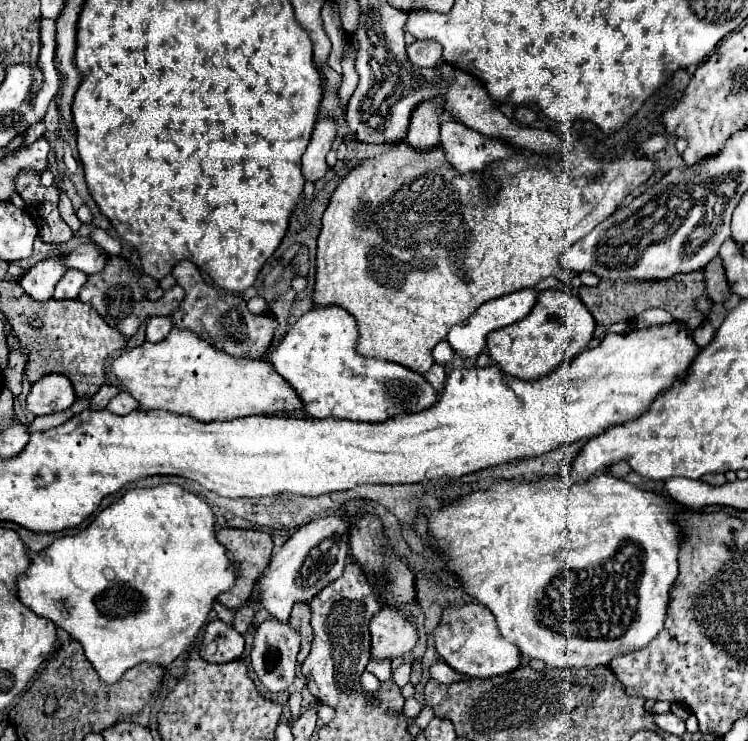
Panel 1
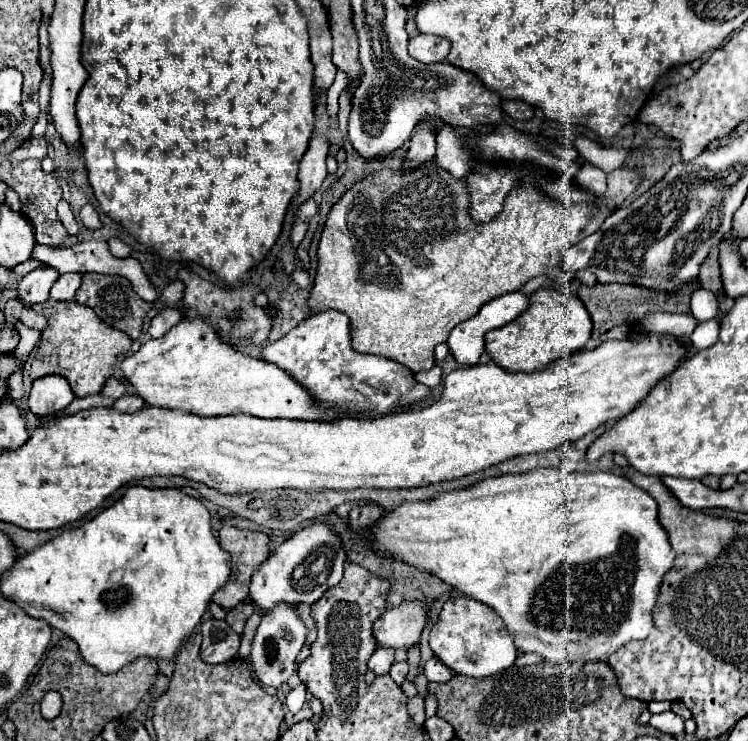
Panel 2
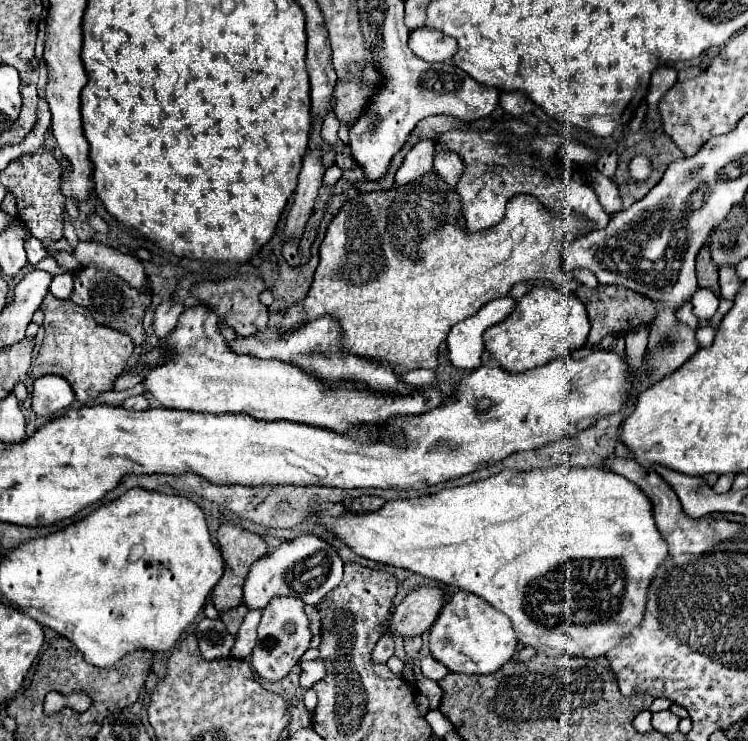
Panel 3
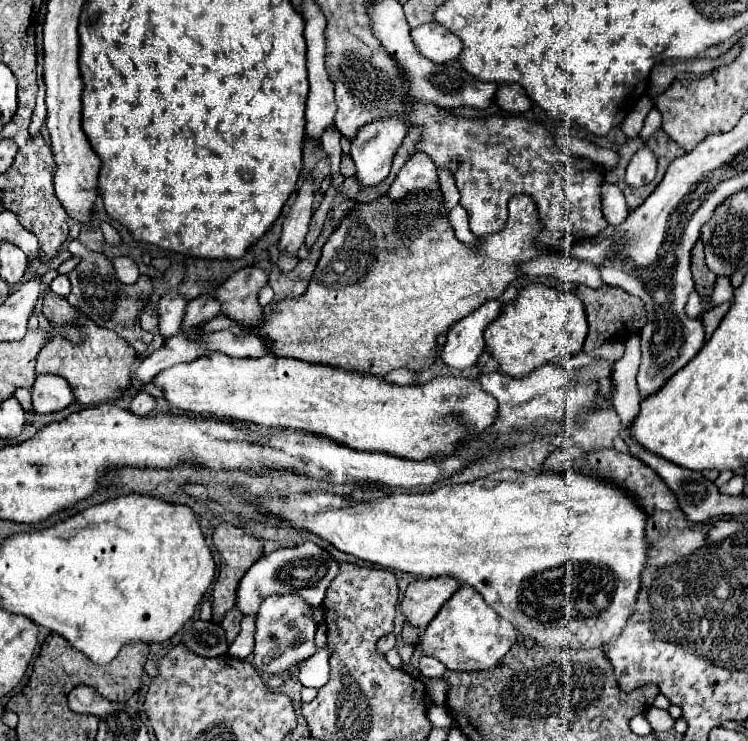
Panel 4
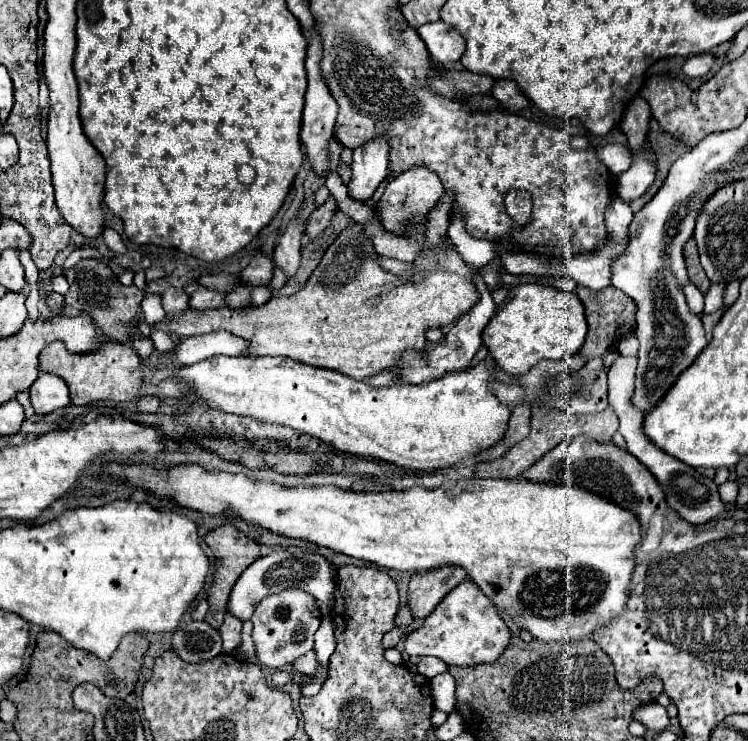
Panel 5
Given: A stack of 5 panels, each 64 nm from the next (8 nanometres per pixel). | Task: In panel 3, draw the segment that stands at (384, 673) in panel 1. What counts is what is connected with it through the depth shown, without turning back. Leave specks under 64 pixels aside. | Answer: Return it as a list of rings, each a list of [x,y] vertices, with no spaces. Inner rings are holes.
[[[384,634],[384,636],[378,640],[372,658],[374,658],[376,664],[384,664],[384,662],[388,662],[388,658],[390,658],[392,654],[394,654],[394,638],[392,638],[390,634]]]

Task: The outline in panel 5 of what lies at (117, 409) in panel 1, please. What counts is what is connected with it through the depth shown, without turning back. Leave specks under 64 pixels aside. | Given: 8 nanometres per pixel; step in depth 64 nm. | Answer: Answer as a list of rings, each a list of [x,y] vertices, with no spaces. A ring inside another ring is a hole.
[[[142,396],[138,400],[138,410],[140,412],[156,412],[160,406],[160,398],[158,396]]]

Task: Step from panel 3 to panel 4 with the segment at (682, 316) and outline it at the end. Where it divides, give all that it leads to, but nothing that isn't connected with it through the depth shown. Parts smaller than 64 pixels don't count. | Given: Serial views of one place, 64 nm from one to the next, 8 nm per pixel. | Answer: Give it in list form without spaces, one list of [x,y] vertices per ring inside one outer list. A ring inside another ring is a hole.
[[[696,290],[692,292],[690,302],[686,304],[686,312],[688,312],[688,316],[692,316],[692,318],[698,318],[698,316],[702,314],[702,298],[700,298],[700,294],[698,294]]]

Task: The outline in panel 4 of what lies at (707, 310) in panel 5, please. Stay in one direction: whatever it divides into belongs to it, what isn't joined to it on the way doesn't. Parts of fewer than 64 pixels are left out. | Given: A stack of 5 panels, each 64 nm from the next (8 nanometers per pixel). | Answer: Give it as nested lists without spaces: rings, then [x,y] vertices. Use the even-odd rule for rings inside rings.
[[[718,276],[716,278],[716,284],[714,284],[714,292],[710,294],[710,308],[720,306],[726,300],[732,300],[732,286],[730,286],[730,280],[728,278]]]

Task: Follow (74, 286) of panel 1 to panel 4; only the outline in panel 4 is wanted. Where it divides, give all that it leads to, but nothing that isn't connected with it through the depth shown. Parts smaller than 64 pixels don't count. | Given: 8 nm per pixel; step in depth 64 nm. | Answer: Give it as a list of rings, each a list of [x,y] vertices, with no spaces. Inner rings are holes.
[[[64,274],[56,276],[56,278],[52,280],[50,288],[52,288],[52,292],[56,292],[56,294],[60,294],[60,296],[68,296],[68,292],[70,292],[70,280],[68,280],[68,276],[64,276]]]

